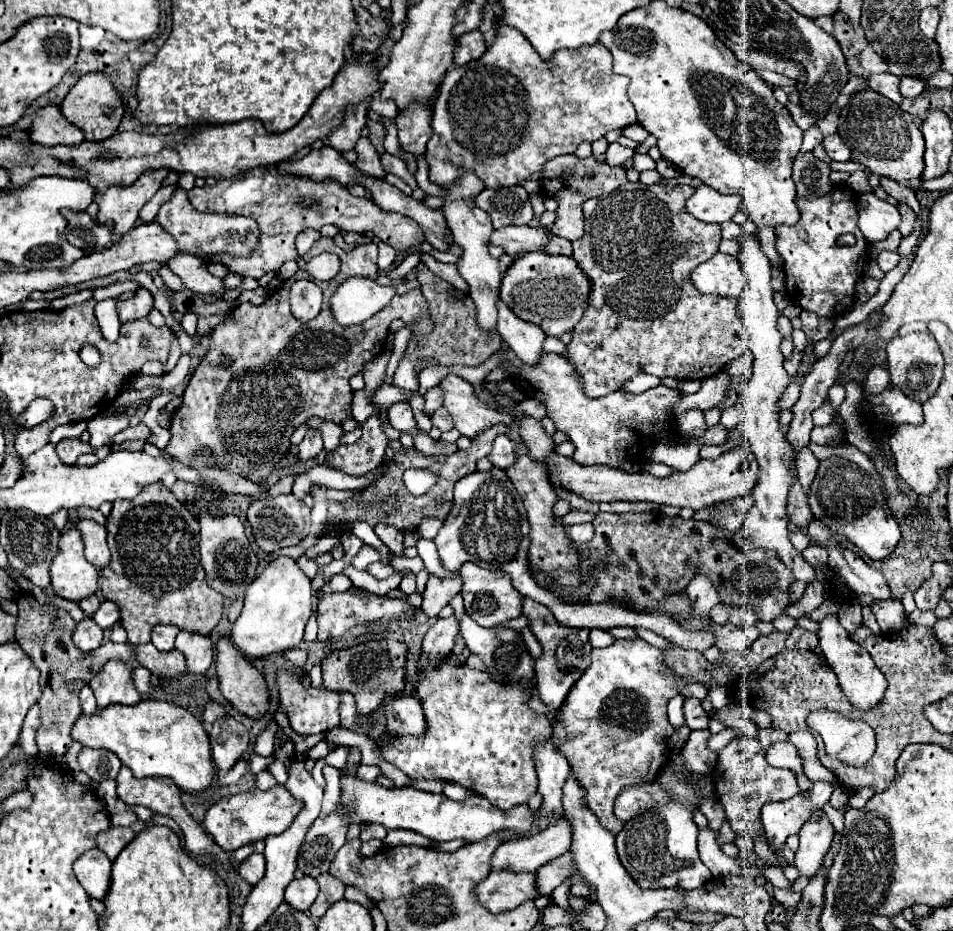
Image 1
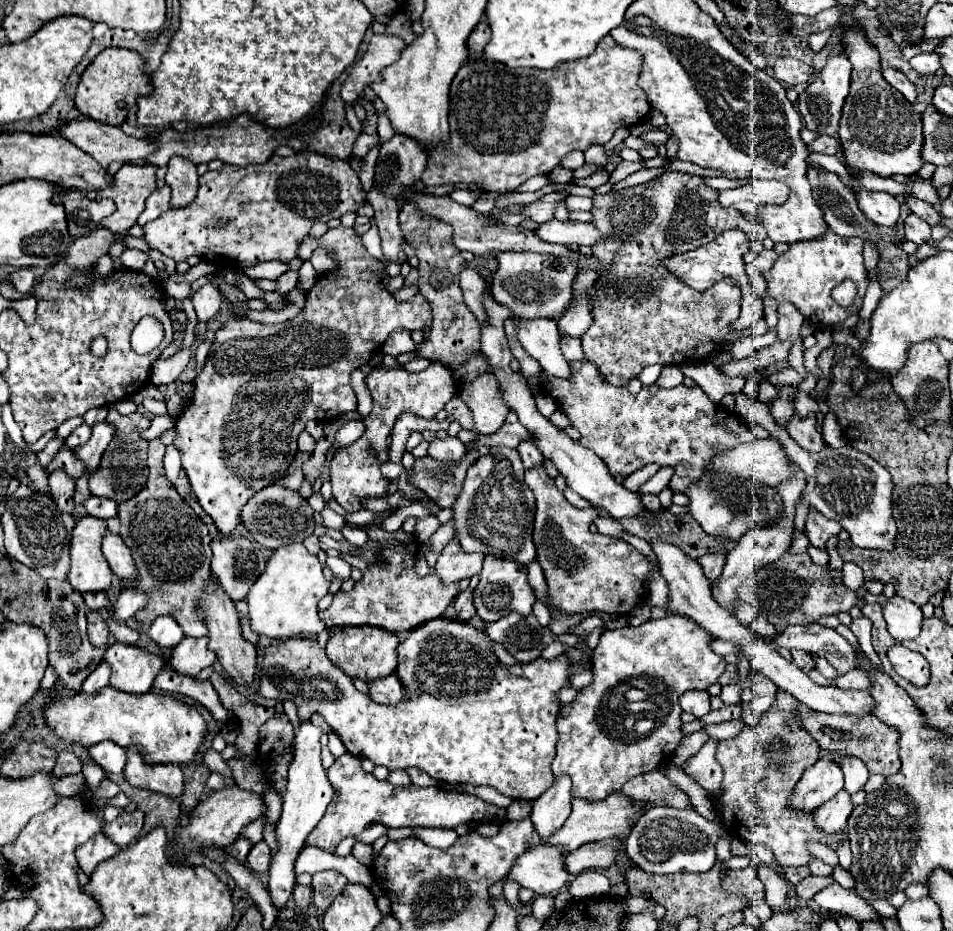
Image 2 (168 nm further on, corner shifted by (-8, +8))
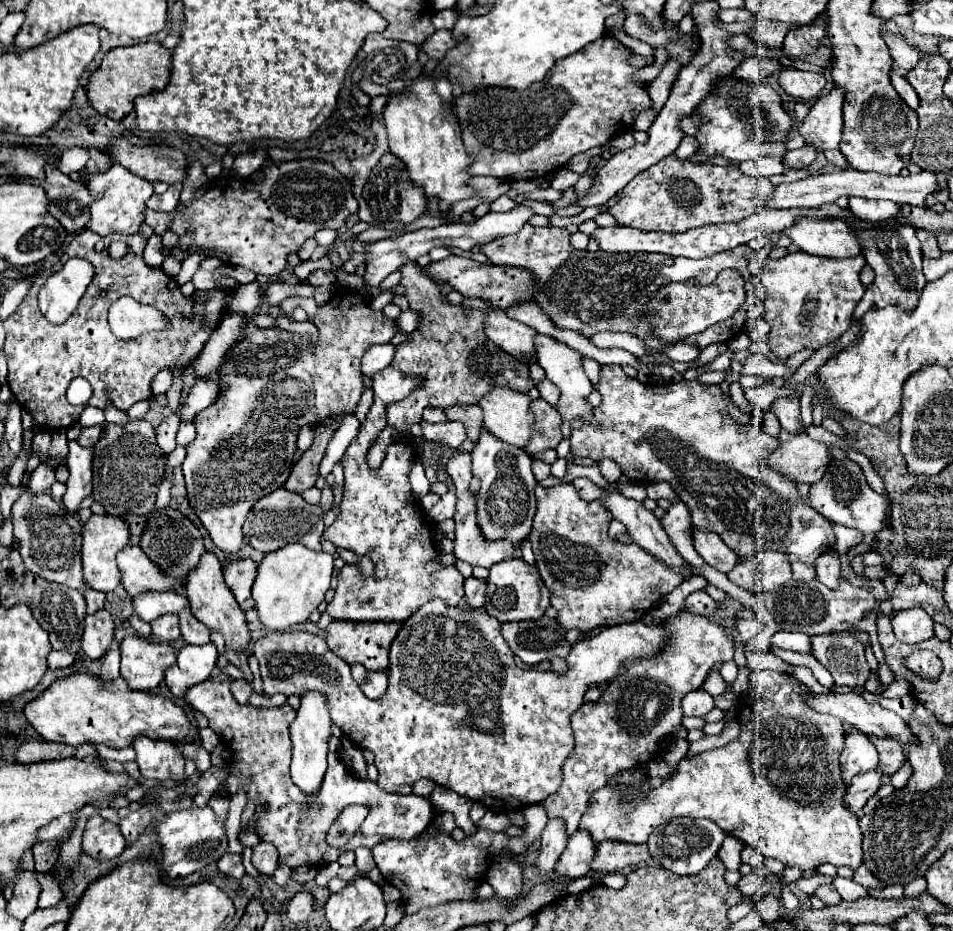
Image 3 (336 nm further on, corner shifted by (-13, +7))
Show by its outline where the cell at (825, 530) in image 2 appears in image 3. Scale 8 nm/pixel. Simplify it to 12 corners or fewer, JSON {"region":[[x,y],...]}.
{"region":[[837,553],[821,555],[815,563],[817,581],[839,587],[841,567]]}

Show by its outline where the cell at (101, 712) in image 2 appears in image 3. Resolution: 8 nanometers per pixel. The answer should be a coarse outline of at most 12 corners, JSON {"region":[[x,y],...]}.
{"region":[[91,673],[53,681],[23,713],[45,741],[177,743],[183,709]]}

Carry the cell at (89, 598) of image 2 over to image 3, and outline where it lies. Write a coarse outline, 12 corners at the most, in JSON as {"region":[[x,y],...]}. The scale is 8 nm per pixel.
{"region":[[87,589],[83,593],[87,615],[103,609],[105,593]]}

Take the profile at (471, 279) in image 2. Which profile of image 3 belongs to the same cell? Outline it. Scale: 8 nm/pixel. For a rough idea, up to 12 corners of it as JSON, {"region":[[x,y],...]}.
{"region":[[501,309],[487,311],[485,333],[519,361],[535,361],[535,329]]}

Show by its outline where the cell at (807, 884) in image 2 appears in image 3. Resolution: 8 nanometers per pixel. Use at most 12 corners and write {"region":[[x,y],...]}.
{"region":[[821,885],[815,891],[827,907],[841,903],[833,885]]}

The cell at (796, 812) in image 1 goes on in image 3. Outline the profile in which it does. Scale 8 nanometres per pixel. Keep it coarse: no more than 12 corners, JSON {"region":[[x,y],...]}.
{"region":[[845,727],[841,771],[845,783],[875,769],[879,753],[869,737]]}

